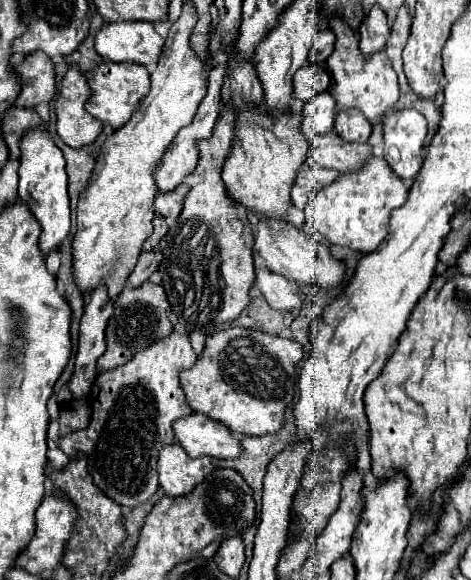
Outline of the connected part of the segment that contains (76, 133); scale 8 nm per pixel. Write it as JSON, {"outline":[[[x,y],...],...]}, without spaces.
{"outline":[[[74,63],[70,65],[68,73],[60,83],[60,93],[56,101],[58,135],[66,145],[74,149],[92,143],[102,133],[104,127],[102,121],[86,113],[84,105],[88,97],[90,97],[88,75]]]}

